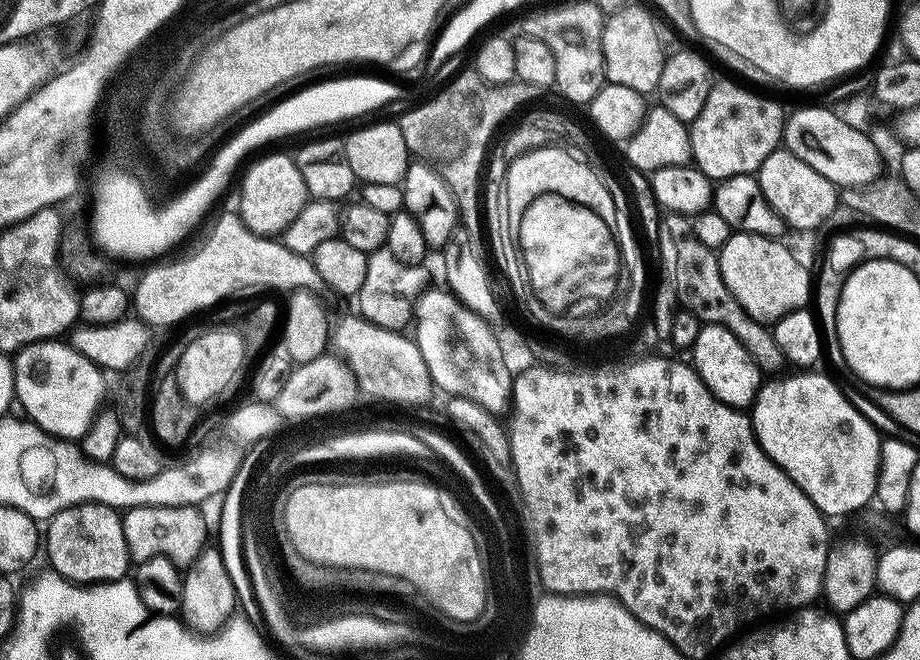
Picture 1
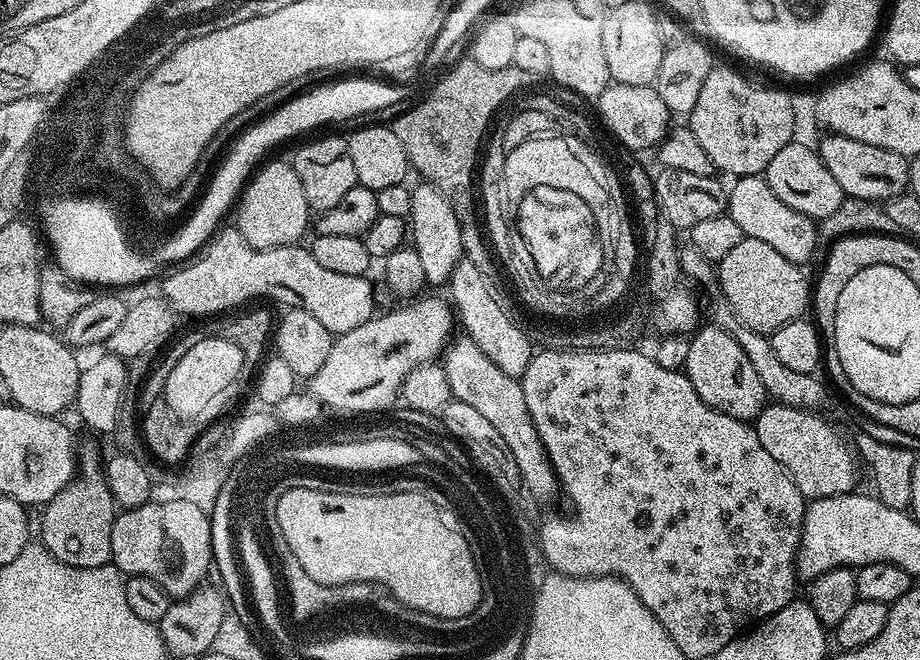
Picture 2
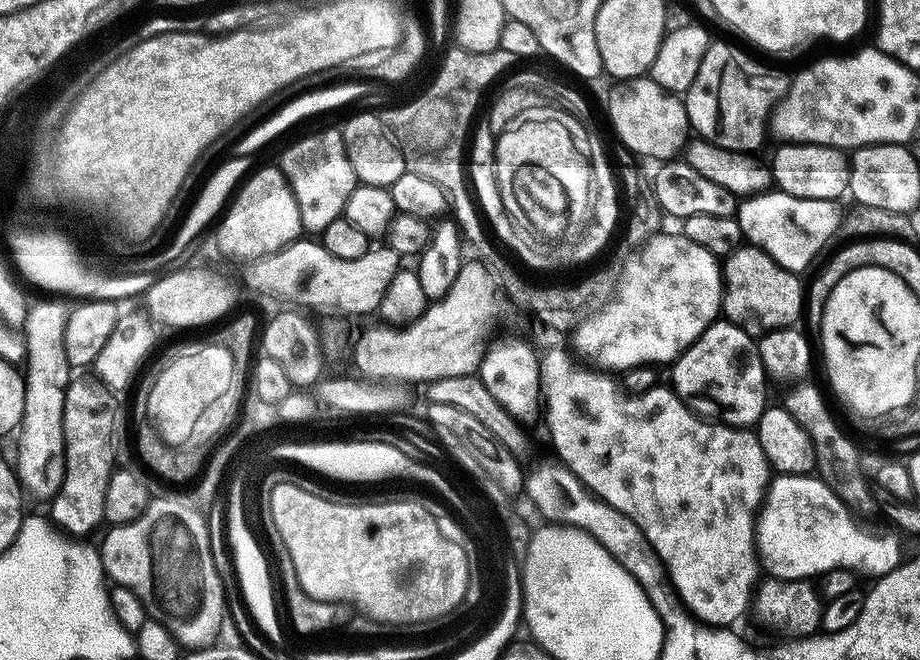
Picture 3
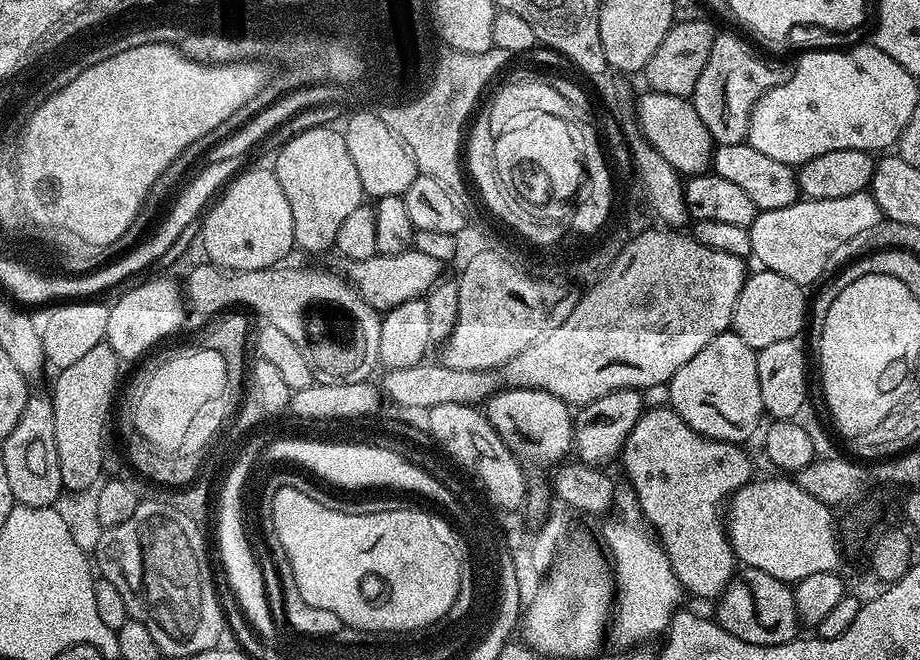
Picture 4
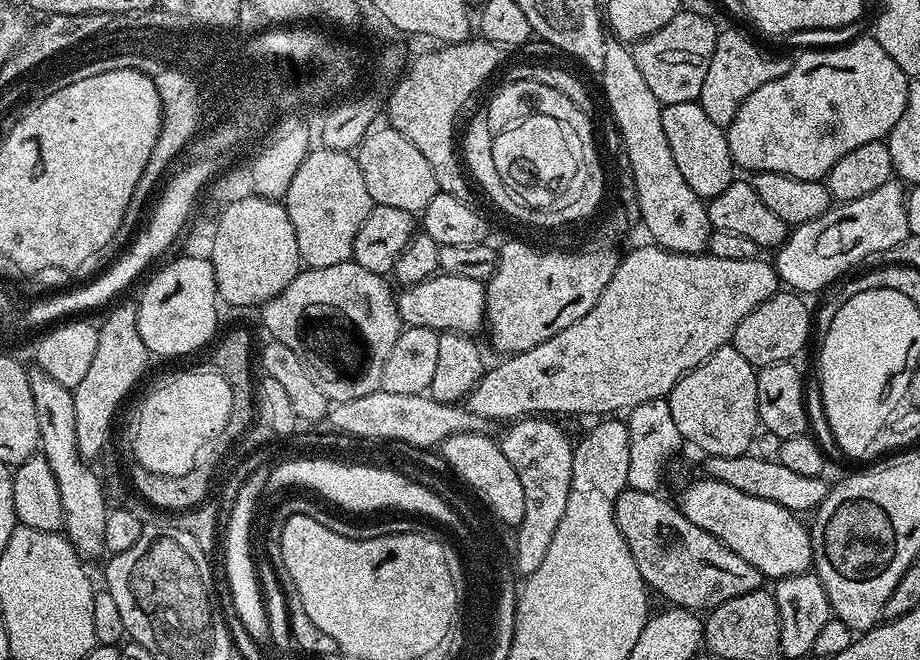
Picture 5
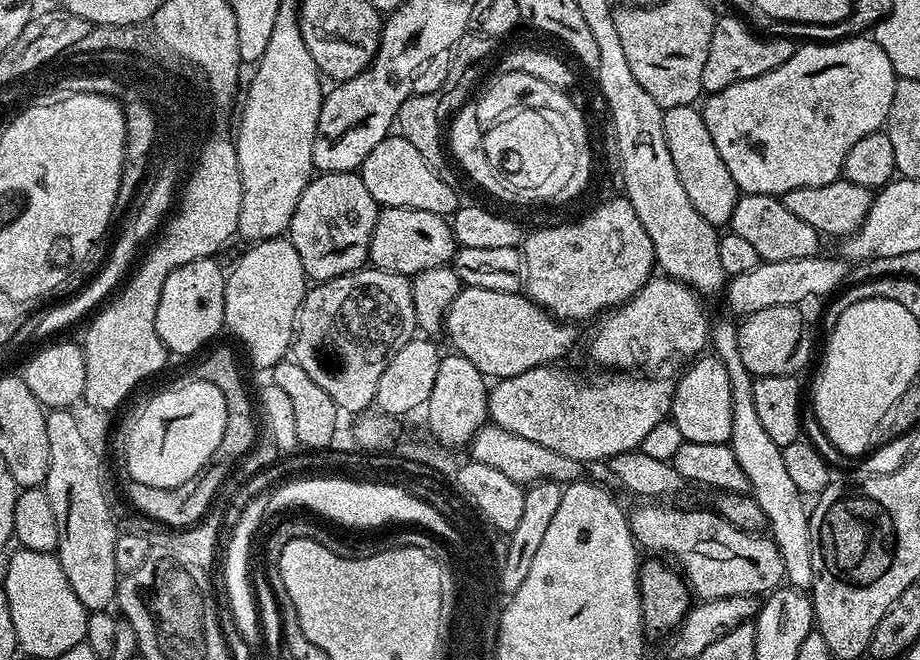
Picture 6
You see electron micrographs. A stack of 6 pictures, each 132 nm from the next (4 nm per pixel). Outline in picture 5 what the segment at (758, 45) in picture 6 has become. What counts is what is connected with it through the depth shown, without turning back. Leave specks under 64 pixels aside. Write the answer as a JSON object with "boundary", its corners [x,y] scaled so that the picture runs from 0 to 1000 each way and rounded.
{"boundary":[[[791,42],[782,50],[778,56],[778,68],[776,70],[776,88],[772,88],[772,102],[767,106],[767,118],[763,124],[763,136],[759,156],[763,161],[763,167],[767,167],[767,174],[776,185],[780,185],[780,191],[790,195],[793,185],[798,185],[798,173],[802,173],[802,167],[807,161],[807,155],[811,155],[811,148],[815,148],[815,142],[820,142],[820,136],[824,136],[824,130],[833,130],[833,124],[841,124],[841,118],[850,118],[850,112],[854,112],[859,106],[861,91],[852,85],[830,85],[830,79],[816,61],[813,55],[808,55],[800,42]]]}

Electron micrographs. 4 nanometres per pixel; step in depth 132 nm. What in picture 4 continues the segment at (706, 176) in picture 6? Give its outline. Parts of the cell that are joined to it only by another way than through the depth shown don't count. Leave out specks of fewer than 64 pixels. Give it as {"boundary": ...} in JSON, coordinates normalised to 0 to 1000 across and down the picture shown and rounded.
{"boundary":[[[709,148],[699,161],[700,185],[704,194],[704,217],[711,221],[733,258],[745,268],[764,267],[773,256],[778,205],[772,197],[763,167],[752,152]]]}

